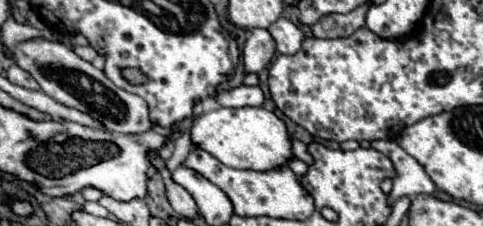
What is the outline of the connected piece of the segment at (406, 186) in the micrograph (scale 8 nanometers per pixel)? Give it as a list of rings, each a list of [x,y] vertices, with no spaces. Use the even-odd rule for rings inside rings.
[[[389,139],[373,141],[371,147],[381,151],[383,155],[387,155],[393,163],[395,173],[397,173],[397,177],[393,179],[393,189],[389,193],[391,203],[395,203],[395,199],[399,199],[403,195],[415,197],[421,193],[433,193],[435,191],[435,185],[427,177],[425,169],[411,155],[407,155],[395,141],[389,141]]]

